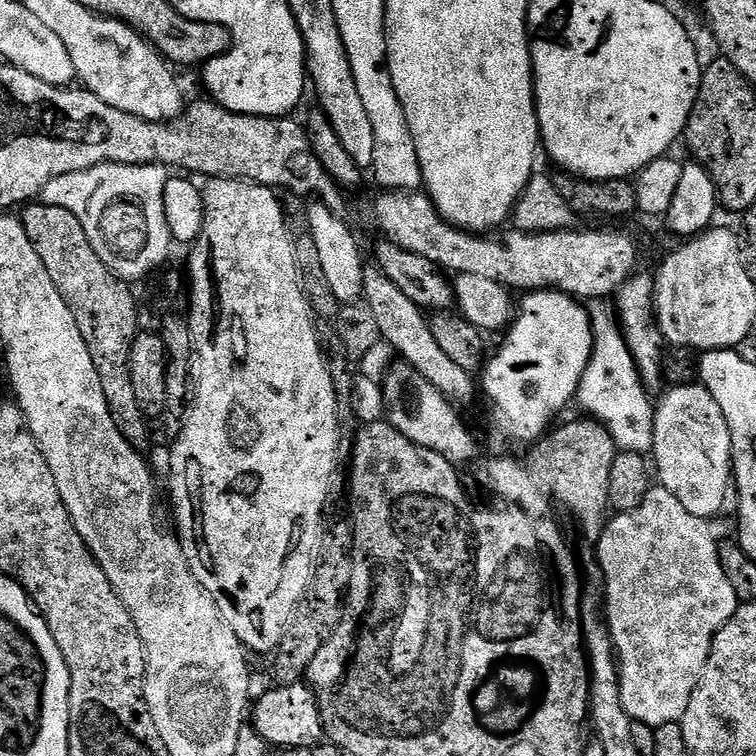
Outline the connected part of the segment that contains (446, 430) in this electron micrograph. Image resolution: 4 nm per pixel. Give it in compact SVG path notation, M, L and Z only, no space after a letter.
M403 362L397 364L382 376L384 390L384 415L410 442L426 450L442 454L451 464L463 466L476 456L476 440L470 429L464 425L451 400L448 400L426 378L413 374L411 366Z

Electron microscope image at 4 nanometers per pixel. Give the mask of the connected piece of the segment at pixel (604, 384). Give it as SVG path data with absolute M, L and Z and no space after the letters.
M611 299L589 300L586 307L592 323L592 357L586 370L578 377L578 404L614 438L617 449L626 452L651 453L654 446L653 397L640 380L634 358L626 346L626 338L616 319Z

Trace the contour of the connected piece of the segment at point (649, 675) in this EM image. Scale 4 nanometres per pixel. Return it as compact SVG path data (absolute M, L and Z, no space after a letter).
M653 486L646 494L642 506L638 510L621 512L613 515L604 525L604 533L600 535L598 543L595 545L596 556L600 559L600 566L604 570L604 580L608 583L608 596L606 592L606 612L609 616L608 624L612 634L612 641L616 644L616 654L620 661L620 697L626 710L626 714L637 724L645 724L651 728L661 728L667 724L677 723L686 714L686 706L690 706L690 698L702 678L702 670L706 670L706 662L710 658L712 643L717 634L734 618L738 601L734 590L730 587L730 582L726 574L722 571L720 561L720 544L716 536L712 533L713 525L709 521L698 518L698 514L690 514L670 490L659 486Z

